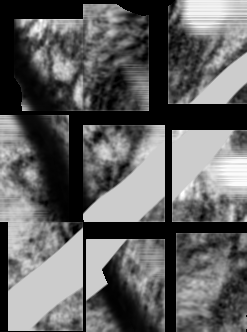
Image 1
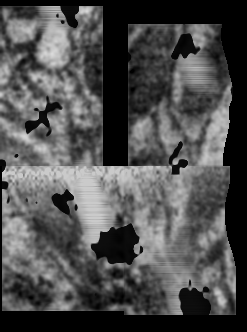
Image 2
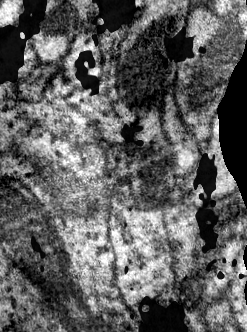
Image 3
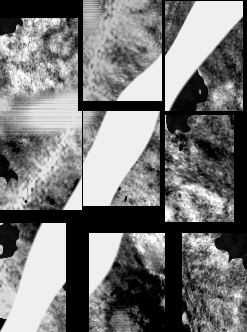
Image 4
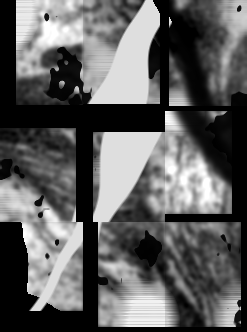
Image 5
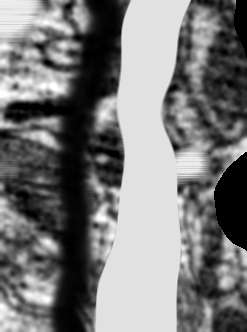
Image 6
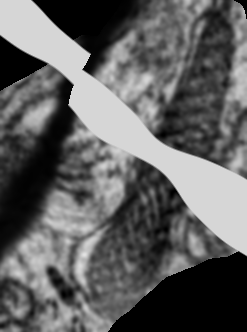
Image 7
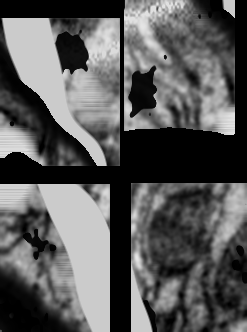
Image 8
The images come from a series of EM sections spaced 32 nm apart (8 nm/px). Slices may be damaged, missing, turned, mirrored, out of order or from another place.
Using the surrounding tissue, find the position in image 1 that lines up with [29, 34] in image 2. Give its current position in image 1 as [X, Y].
[66, 76]

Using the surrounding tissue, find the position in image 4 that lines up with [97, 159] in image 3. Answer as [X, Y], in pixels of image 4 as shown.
[122, 79]

